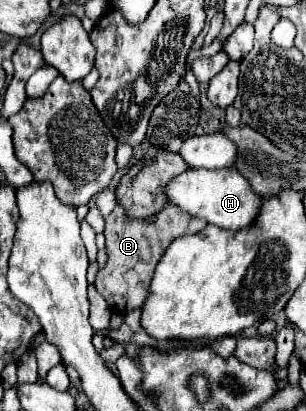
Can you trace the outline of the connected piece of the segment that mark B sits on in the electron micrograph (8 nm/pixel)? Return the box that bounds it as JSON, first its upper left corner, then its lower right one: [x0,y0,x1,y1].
[96,205,207,313]

